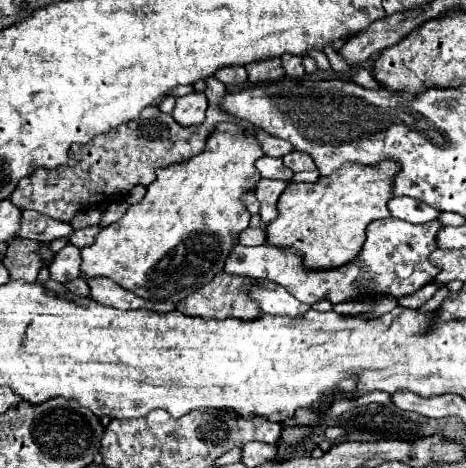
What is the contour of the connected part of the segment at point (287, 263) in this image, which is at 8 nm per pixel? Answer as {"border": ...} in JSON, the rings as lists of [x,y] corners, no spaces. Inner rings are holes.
{"border":[[[393,217],[373,221],[367,227],[367,241],[361,253],[349,265],[333,271],[305,271],[301,267],[301,255],[293,249],[277,249],[269,245],[235,245],[229,259],[225,261],[225,273],[245,275],[251,279],[271,279],[307,305],[313,305],[319,299],[339,303],[347,299],[365,299],[377,295],[393,295],[399,299],[403,295],[415,293],[437,275],[439,269],[429,263],[429,253],[437,249],[435,235],[439,229],[441,225],[437,221],[425,225],[413,225]]]}

